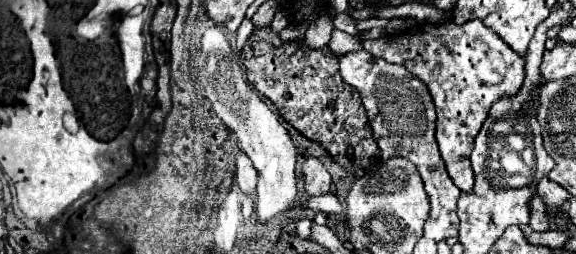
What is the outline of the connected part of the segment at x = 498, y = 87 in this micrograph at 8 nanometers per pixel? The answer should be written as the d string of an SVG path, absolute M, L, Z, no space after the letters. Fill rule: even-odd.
M480 19L466 21L464 25L456 25L454 21L414 25L398 35L364 41L364 49L390 63L406 65L406 69L428 87L438 115L436 141L448 175L460 191L472 193L474 175L468 157L474 139L494 101L518 95L524 81L524 59L518 57L518 53L514 53L494 31L486 29Z

